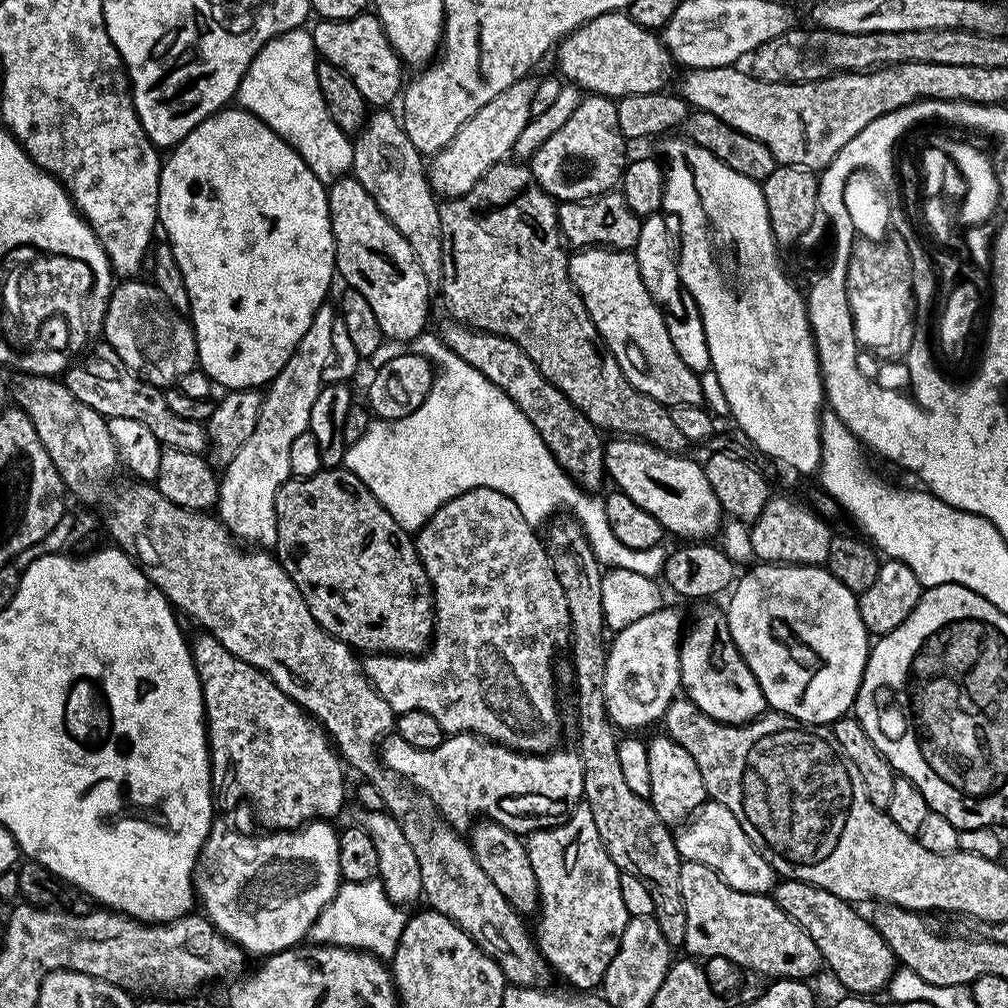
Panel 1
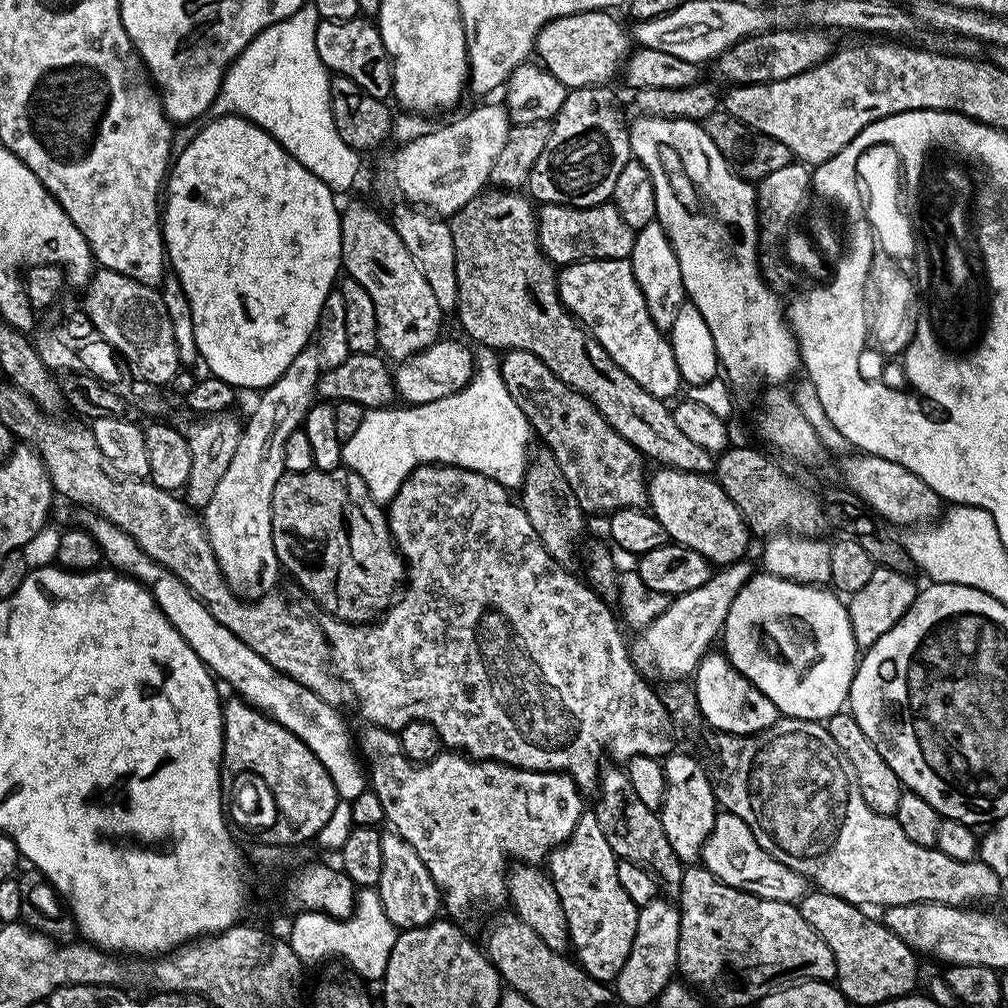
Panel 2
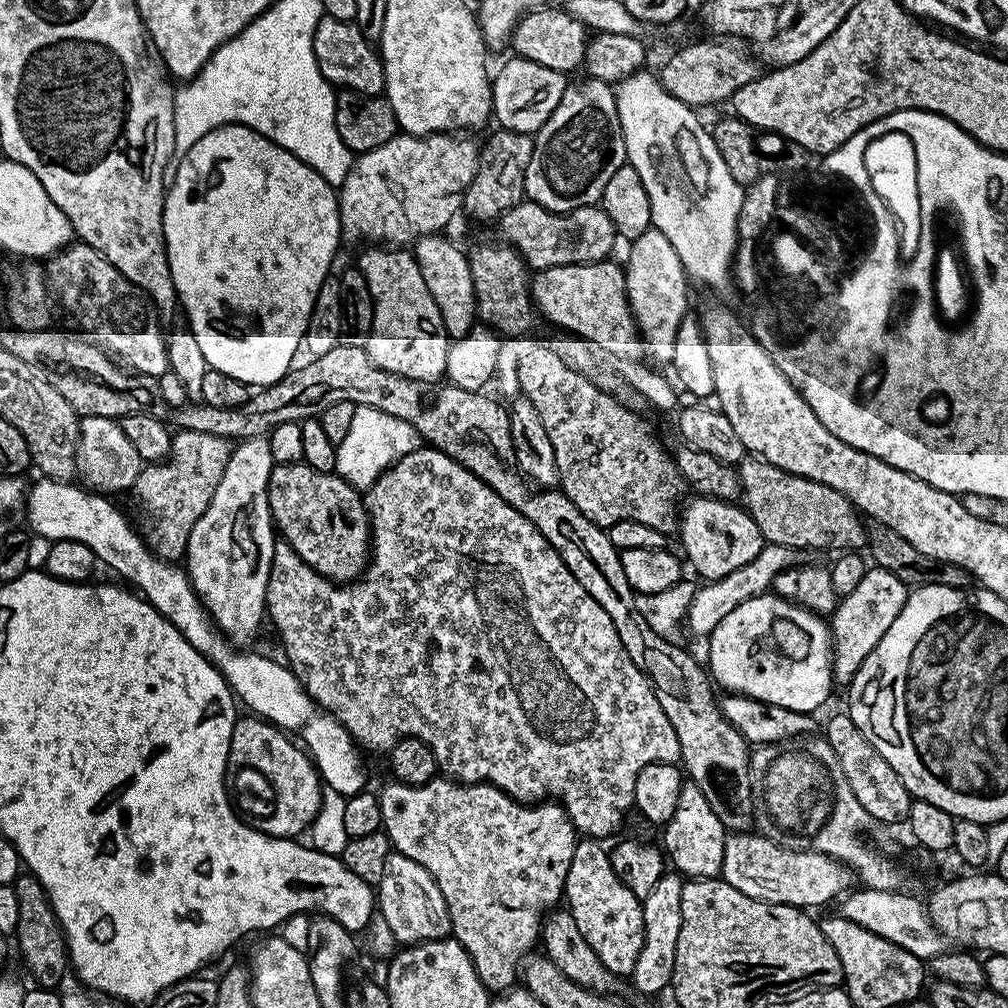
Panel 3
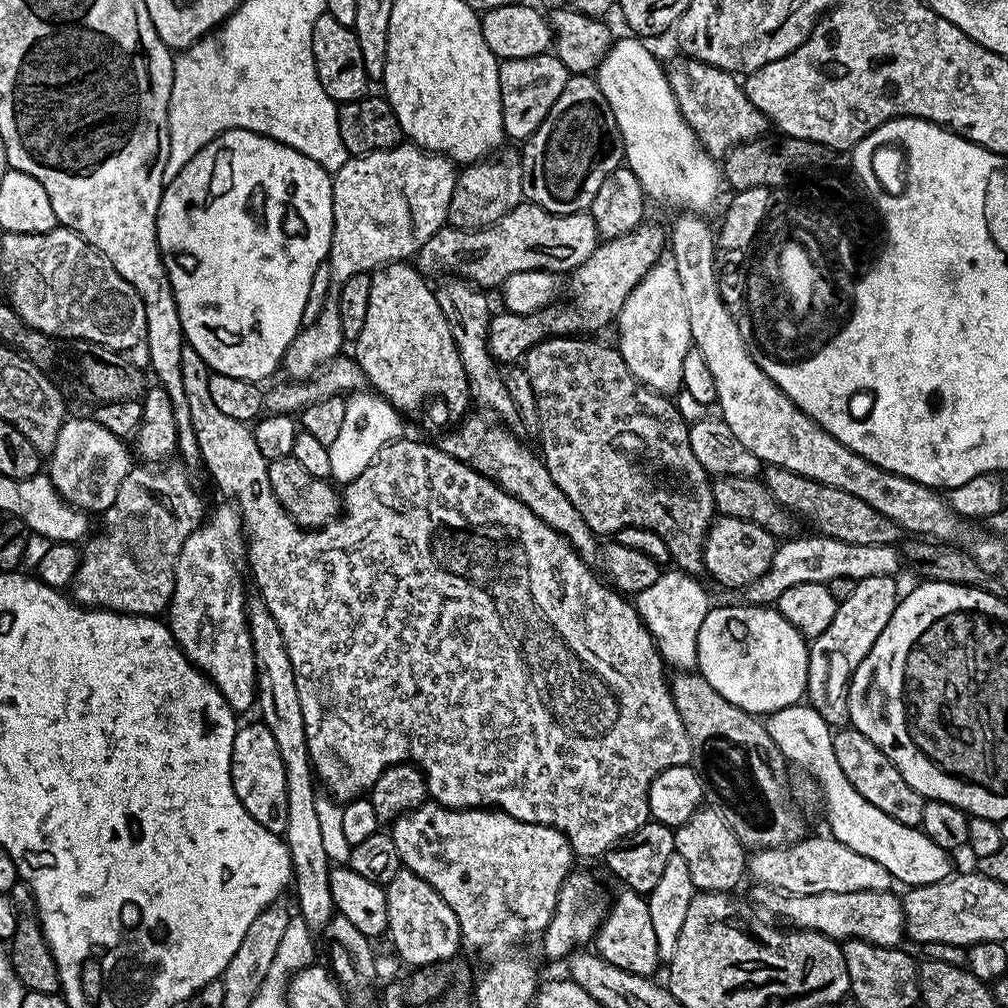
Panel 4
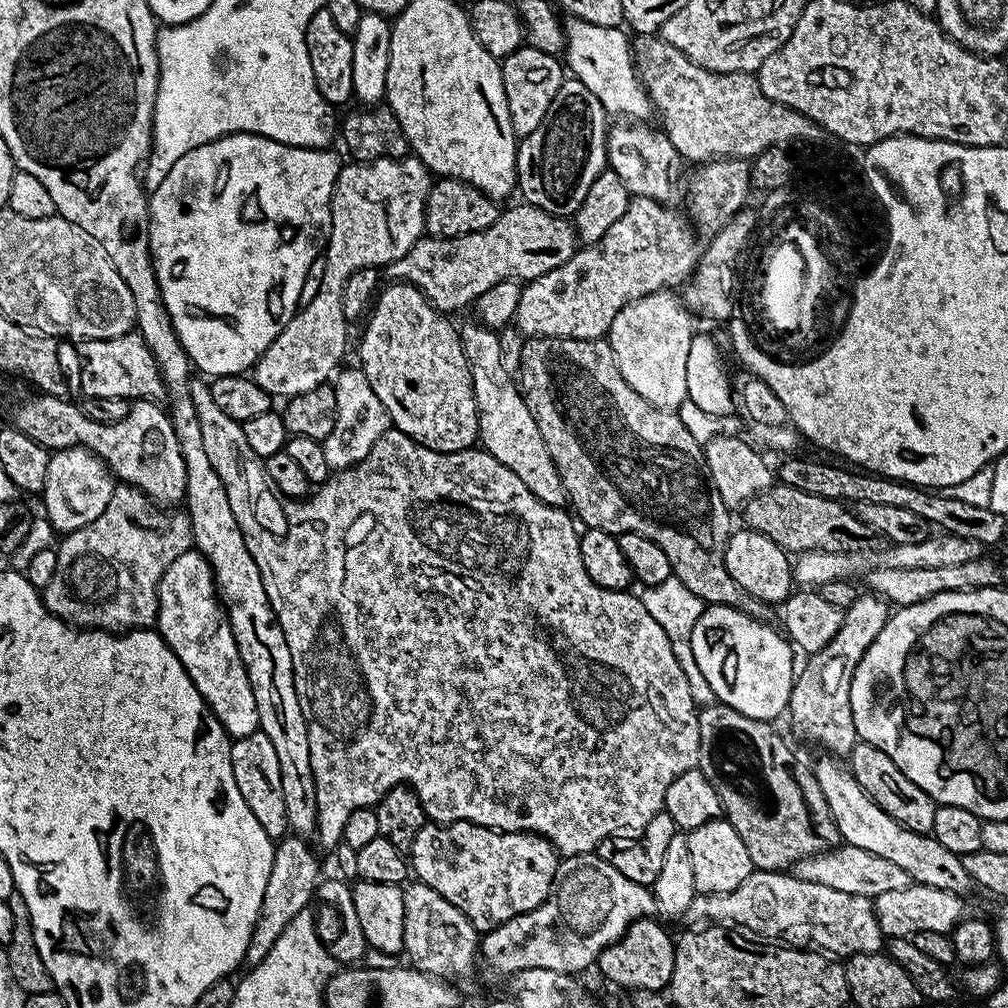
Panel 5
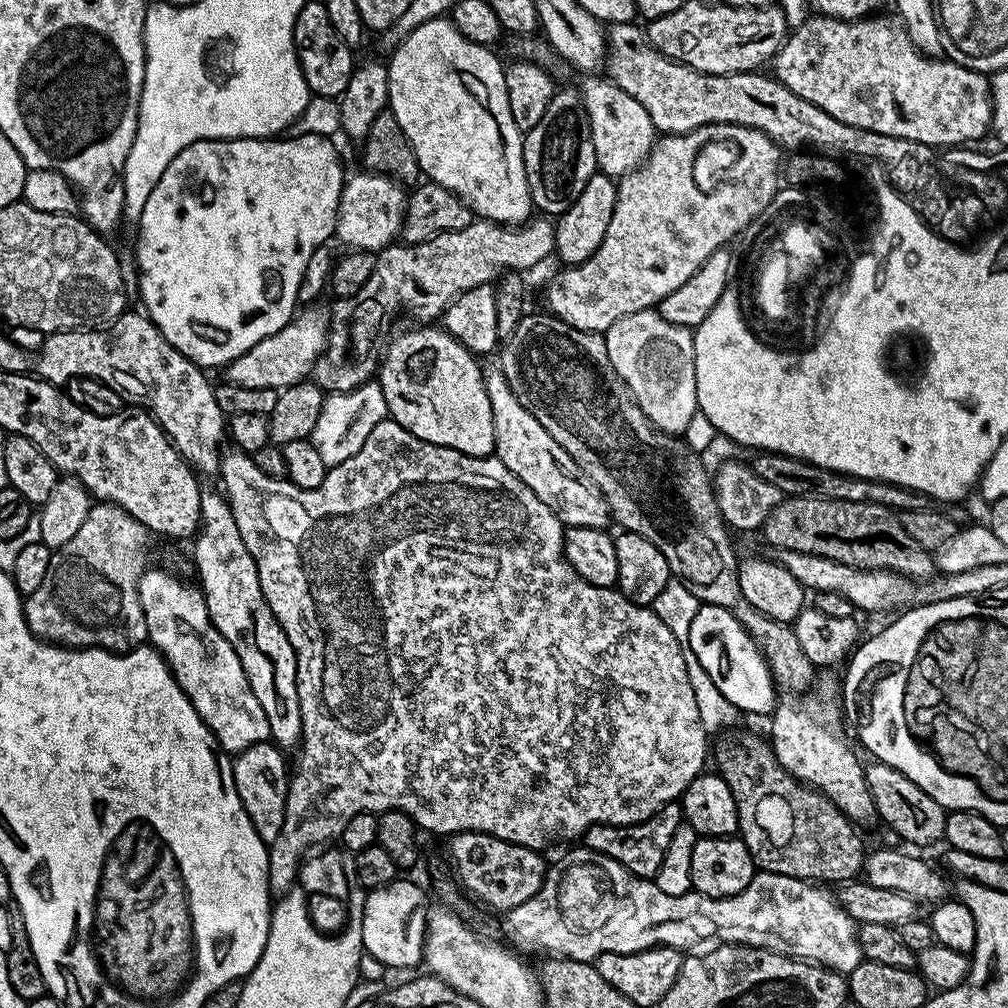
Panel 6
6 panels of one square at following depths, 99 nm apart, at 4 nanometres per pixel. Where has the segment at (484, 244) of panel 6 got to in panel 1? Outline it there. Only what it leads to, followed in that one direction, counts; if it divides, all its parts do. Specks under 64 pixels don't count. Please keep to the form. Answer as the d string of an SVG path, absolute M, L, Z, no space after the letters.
M605 198L594 200L590 204L557 203L552 210L552 220L557 245L569 257L574 257L585 255L593 250L631 253L638 242L641 217L636 216L634 210L630 210L624 206L618 198Z

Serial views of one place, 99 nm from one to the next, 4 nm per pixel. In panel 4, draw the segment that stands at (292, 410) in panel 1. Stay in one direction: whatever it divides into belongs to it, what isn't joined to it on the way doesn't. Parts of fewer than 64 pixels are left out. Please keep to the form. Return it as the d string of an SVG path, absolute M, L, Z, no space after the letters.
M231 503L221 508L211 509L206 522L194 529L190 538L182 546L182 554L178 554L176 577L174 578L174 594L166 609L166 623L172 630L172 637L184 655L212 681L212 684L226 698L226 702L237 714L253 711L258 700L256 691L256 663L254 662L254 646L250 642L248 614L246 611L246 595L244 596L244 580L240 577L240 568L234 557L228 553L228 544L241 543L242 521L239 511Z

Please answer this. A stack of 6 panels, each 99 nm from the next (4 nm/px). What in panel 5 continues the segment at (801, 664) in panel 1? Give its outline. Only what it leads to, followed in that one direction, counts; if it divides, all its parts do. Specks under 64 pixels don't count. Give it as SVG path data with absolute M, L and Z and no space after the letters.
M717 604L705 607L694 626L694 659L698 661L698 670L702 670L702 678L706 678L707 691L713 692L719 703L746 714L746 718L772 722L775 716L783 717L788 710L794 679L794 648L774 629L772 624L763 624Z

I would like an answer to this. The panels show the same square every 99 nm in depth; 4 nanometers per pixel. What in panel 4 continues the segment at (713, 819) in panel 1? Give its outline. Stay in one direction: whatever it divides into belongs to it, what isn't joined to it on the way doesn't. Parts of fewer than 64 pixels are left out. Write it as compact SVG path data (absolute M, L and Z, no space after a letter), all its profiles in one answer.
M831 835L811 836L794 844L784 844L781 848L753 851L746 860L747 875L753 876L757 885L775 888L777 892L790 896L854 890L887 892L893 887L890 870L886 870L886 866L878 866L874 858L866 858L850 850L850 846L842 846L842 842L832 839Z

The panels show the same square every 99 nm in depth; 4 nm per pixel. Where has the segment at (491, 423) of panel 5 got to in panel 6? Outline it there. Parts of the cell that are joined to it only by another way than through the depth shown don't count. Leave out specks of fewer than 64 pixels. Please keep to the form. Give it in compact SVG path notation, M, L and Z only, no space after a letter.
M496 366L485 367L484 385L486 392L490 394L490 408L494 410L496 459L503 462L510 474L526 482L526 486L530 486L530 490L534 490L534 494L538 494L538 498L542 498L542 502L550 506L561 524L570 528L590 526L607 529L610 513L604 495L585 478L574 458L570 458L570 454L566 454L566 450L562 450L562 446L558 446L558 442L550 438L546 426L542 426L542 422L538 422L538 418L534 418L534 414L530 414L530 410L526 410L522 402L518 402L503 371Z

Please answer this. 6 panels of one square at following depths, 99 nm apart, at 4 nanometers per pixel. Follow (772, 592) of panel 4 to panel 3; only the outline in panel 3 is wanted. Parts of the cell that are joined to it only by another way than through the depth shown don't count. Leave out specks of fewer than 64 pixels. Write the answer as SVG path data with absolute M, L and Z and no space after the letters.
M765 543L764 548L758 550L758 558L754 558L754 562L746 562L746 566L734 570L734 574L726 574L726 578L718 578L697 587L688 607L687 631L689 628L694 635L701 636L701 638L711 636L712 631L718 626L718 622L722 622L722 618L726 618L726 614L730 614L730 610L734 610L734 606L742 606L742 602L746 602L750 598L765 595L771 589L774 578L778 578L778 574L782 570L797 567L805 563L805 560L805 553L799 548Z

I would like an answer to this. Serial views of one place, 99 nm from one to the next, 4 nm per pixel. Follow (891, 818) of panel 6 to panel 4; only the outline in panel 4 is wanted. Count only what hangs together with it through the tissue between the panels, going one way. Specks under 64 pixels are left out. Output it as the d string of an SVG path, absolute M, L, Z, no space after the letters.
M840 726L833 731L832 745L834 758L838 758L838 766L842 766L842 774L846 774L850 786L854 786L854 790L858 790L858 794L862 794L862 798L866 798L870 806L878 806L882 814L890 814L894 822L920 828L926 803L924 796L918 794L918 790L914 790L914 786L906 782L906 778L902 778L894 762L890 762L890 758L886 758L886 754L882 754L882 750L874 746L870 738L866 738L866 734L851 726Z

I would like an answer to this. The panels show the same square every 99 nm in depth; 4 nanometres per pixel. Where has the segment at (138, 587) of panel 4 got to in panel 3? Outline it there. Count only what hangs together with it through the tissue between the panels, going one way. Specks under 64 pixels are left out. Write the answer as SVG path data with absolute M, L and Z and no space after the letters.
M180 430L173 435L172 451L167 459L141 467L134 493L144 511L142 536L161 560L176 562L187 553L190 530L194 530L194 522L206 514L206 506L210 506L218 482L222 482L226 474L229 459L229 441L221 436Z

